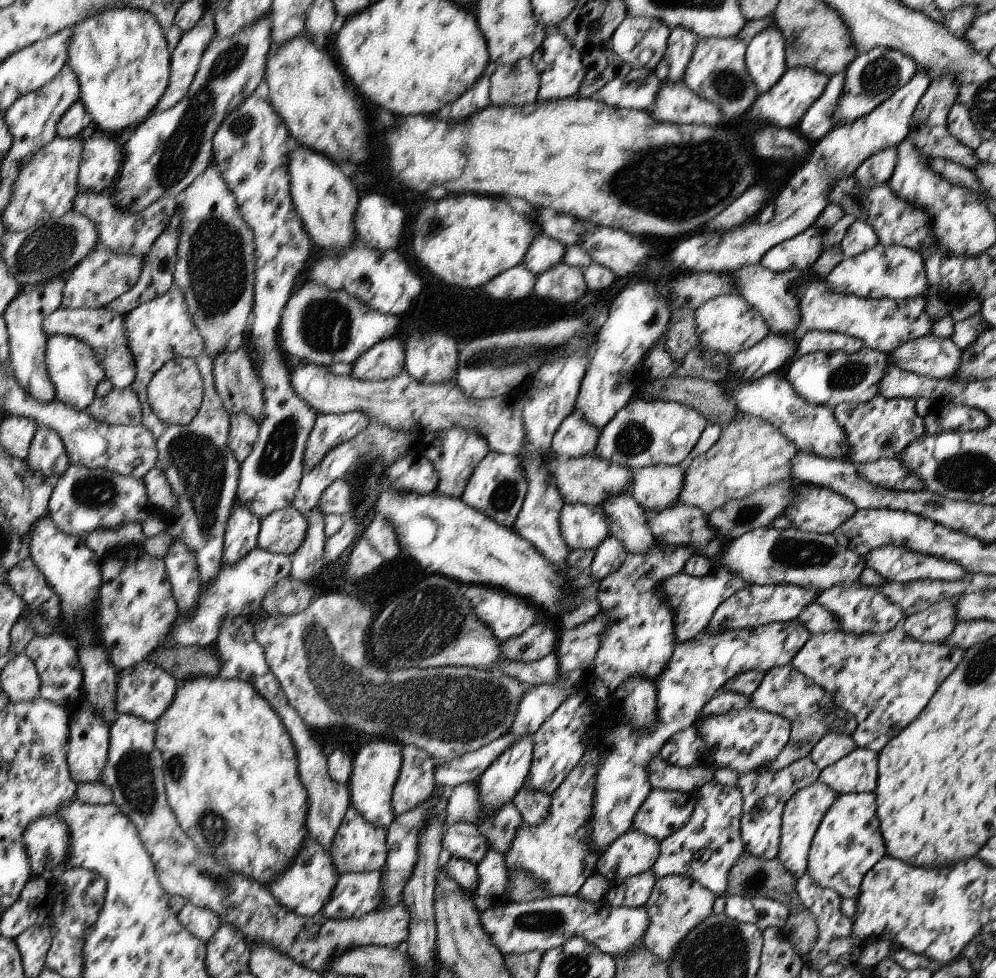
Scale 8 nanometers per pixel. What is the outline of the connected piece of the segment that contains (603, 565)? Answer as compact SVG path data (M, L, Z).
M610 535L605 538L595 550L595 557L589 570L591 577L598 582L604 580L621 567L627 554L624 545L616 537Z

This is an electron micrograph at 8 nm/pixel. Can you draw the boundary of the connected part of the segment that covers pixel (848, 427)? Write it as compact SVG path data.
M878 394L865 403L840 403L833 413L846 433L849 442L846 460L852 463L898 457L912 441L925 434L924 419L916 412L914 399L887 399Z

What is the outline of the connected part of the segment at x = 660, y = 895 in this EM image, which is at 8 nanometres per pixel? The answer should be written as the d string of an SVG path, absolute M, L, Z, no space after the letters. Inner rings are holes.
M668 875L656 879L652 894L644 908L650 920L643 936L643 944L661 961L668 962L680 941L713 912L717 894L704 888L686 875Z

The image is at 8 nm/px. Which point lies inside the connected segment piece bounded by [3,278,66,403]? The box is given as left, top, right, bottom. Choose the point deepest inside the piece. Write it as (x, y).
(25, 316)

